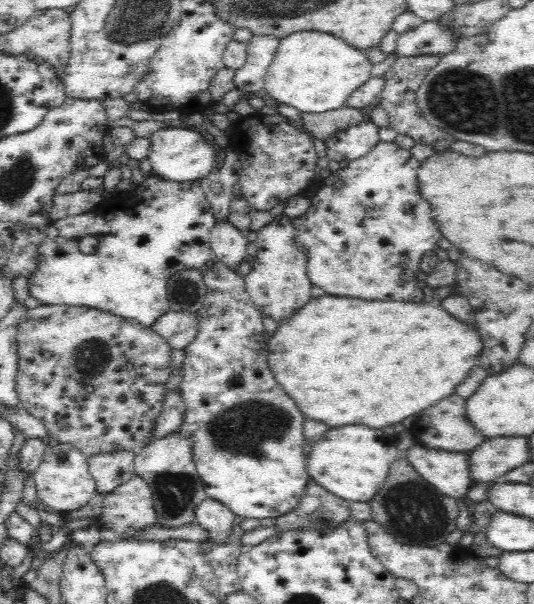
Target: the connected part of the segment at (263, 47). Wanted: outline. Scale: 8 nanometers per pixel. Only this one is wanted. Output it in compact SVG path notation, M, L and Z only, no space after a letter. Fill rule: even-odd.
M252 35L247 46L247 61L234 72L233 83L241 92L264 90L264 78L273 62L280 40L273 36Z

